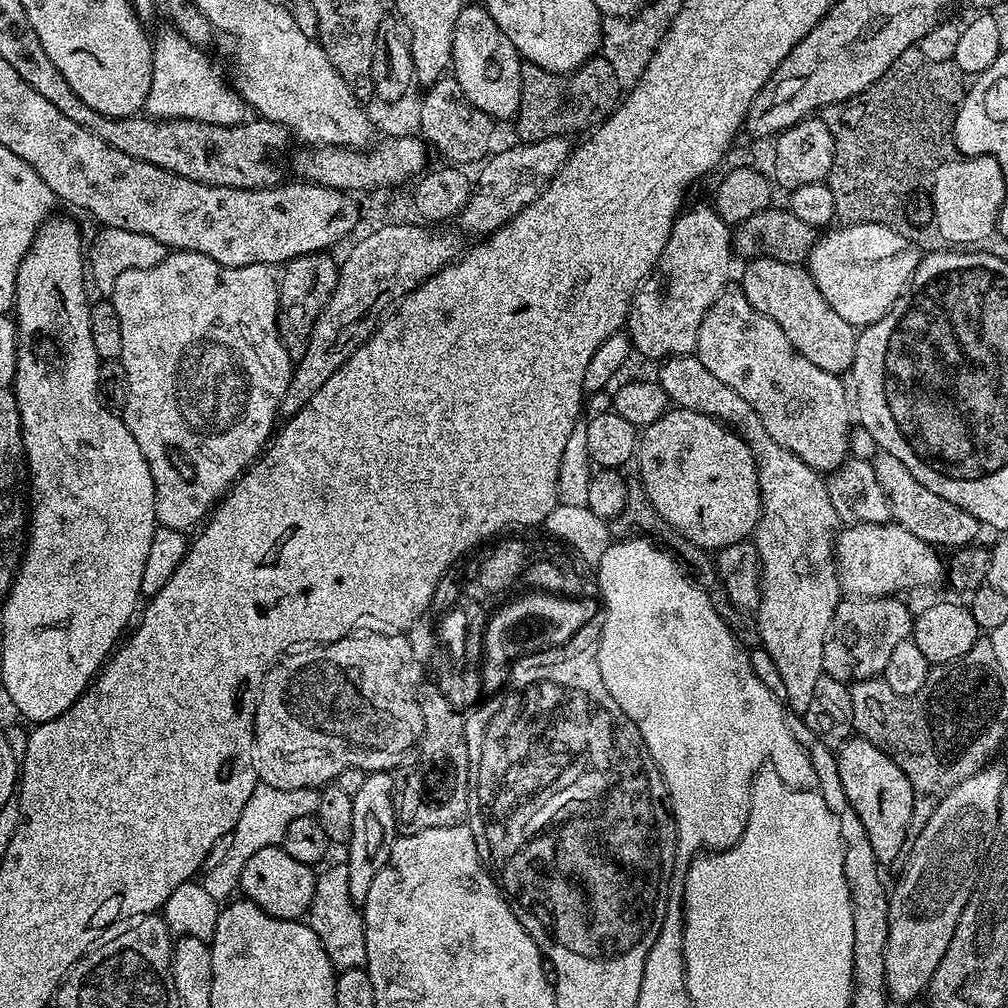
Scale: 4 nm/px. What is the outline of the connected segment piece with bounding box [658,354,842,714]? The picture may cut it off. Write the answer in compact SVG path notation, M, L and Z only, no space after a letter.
M696 355L669 356L659 368L658 382L662 390L666 390L669 401L675 407L694 410L698 414L721 420L746 441L754 454L760 487L760 521L756 523L754 533L754 543L760 559L760 607L756 609L754 617L760 631L761 645L768 651L770 658L774 658L778 674L782 674L782 696L787 707L791 711L793 708L796 714L803 714L806 706L810 706L814 685L818 683L820 676L825 675L822 654L834 618L834 610L838 610L842 599L834 559L834 545L842 521L830 503L825 477L806 466L806 462L786 450L786 446L778 446L778 442L774 442L774 438L766 434L766 426L762 426L762 418L754 414L754 406L750 406L750 402L746 402L746 398L741 398L735 390L730 390L726 382L714 378L714 374L710 374L710 370L702 366Z

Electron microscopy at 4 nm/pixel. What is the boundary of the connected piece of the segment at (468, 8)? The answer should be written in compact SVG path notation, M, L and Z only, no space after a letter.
M465 3L454 26L450 65L451 75L455 76L458 86L464 91L464 99L492 117L493 121L511 121L520 110L521 67L519 50L514 42L510 42L510 38L506 38L506 34L502 34L498 22L494 22L494 18L490 18L490 14L479 3Z

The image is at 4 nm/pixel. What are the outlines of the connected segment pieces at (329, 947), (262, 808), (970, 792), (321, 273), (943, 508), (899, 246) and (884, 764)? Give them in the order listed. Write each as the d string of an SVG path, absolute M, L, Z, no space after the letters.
M347 863L332 864L316 878L316 897L308 909L306 922L318 934L333 969L337 973L364 968L366 962L366 934L364 918L357 901L350 898L350 870Z
M257 783L254 794L250 802L246 802L246 807L242 810L242 818L232 827L230 833L230 850L226 850L226 858L218 862L218 866L207 869L203 873L202 883L206 894L218 902L227 901L235 897L238 892L242 866L258 850L266 850L266 846L275 844L283 845L286 826L294 822L294 818L310 816L318 810L318 798L320 797L320 788L299 788L298 790L282 790L269 784Z
M992 767L981 768L979 772L954 786L954 790L946 794L946 798L942 798L938 810L930 814L930 822L922 826L922 834L910 841L910 847L902 860L904 869L901 870L896 885L891 885L884 965L888 995L895 1003L897 1000L900 1004L908 1004L915 996L925 995L934 970L938 970L938 962L942 962L942 954L946 954L946 946L950 946L950 938L954 938L954 926L958 926L958 918L962 918L962 910L974 890L984 859L992 849L1000 817L1000 795L1002 786L1006 783L1003 770Z
M323 251L296 256L283 265L278 276L280 309L276 315L276 325L280 331L282 346L293 361L300 360L302 354L306 354L306 346L310 342L310 334L314 330L316 320L330 302L340 277L337 261L332 261L328 255L327 251Z
M879 451L872 465L874 474L878 474L878 482L882 482L888 505L892 508L892 520L910 530L910 534L922 538L940 550L959 550L979 541L976 539L982 531L980 520L974 518L974 514L966 514L962 506L954 506L954 502L946 502L938 498L938 494L926 490L926 486L922 486L922 482L918 482L918 478L914 478L914 474L910 474L910 470L906 470L906 466L902 466L902 462L894 458L894 454Z
M844 224L839 227L825 231L817 239L816 245L808 255L806 267L814 278L814 286L822 290L822 298L830 302L832 309L841 318L846 318L846 322L850 322L853 328L859 330L878 322L894 306L894 302L912 281L912 275L920 265L922 252L905 236L881 224Z
M853 735L838 749L836 761L842 790L846 790L846 798L850 798L854 814L858 814L858 818L862 818L862 826L866 826L866 838L870 838L870 846L874 846L876 859L884 866L894 863L896 859L897 863L906 848L914 806L912 787L906 774L902 774L895 762L874 746L874 742L858 735Z

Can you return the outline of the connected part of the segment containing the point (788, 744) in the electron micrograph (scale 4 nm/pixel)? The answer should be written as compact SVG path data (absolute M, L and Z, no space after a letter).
M633 538L631 540L616 540L608 545L606 554L602 554L602 562L598 566L598 592L604 595L604 625L602 638L598 646L598 670L602 670L602 682L606 682L606 690L610 698L634 722L638 734L642 734L642 742L646 742L646 750L650 758L658 766L660 776L664 780L664 790L670 801L672 818L676 822L676 854L681 861L688 862L697 854L705 850L723 850L738 842L748 825L750 818L750 798L752 797L752 780L758 769L765 767L769 762L771 767L778 770L782 782L786 786L814 792L819 789L818 774L812 765L810 754L804 745L798 742L794 728L788 725L784 717L785 705L777 693L771 692L754 674L754 666L750 662L745 647L736 640L735 634L728 628L718 611L711 605L709 593L686 575L685 569L663 547L657 546L648 538Z

